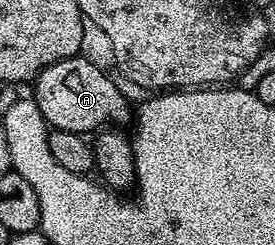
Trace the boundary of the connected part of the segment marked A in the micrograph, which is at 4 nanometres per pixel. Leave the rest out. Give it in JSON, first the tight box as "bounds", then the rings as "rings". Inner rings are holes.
{"bounds":[33,57,132,135],"rings":[[[70,57],[53,63],[39,72],[33,82],[34,108],[39,110],[44,122],[51,129],[73,131],[84,135],[94,134],[104,127],[123,127],[132,120],[132,102],[121,93],[116,78],[89,63],[85,58]]]}

